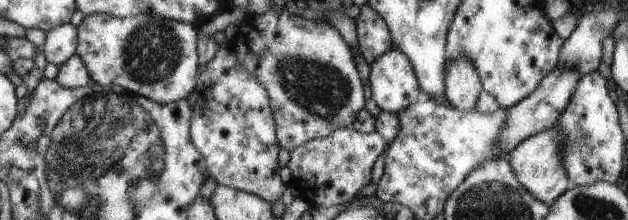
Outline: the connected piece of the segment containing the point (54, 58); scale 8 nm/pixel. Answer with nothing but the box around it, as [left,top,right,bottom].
[41,22,77,67]

